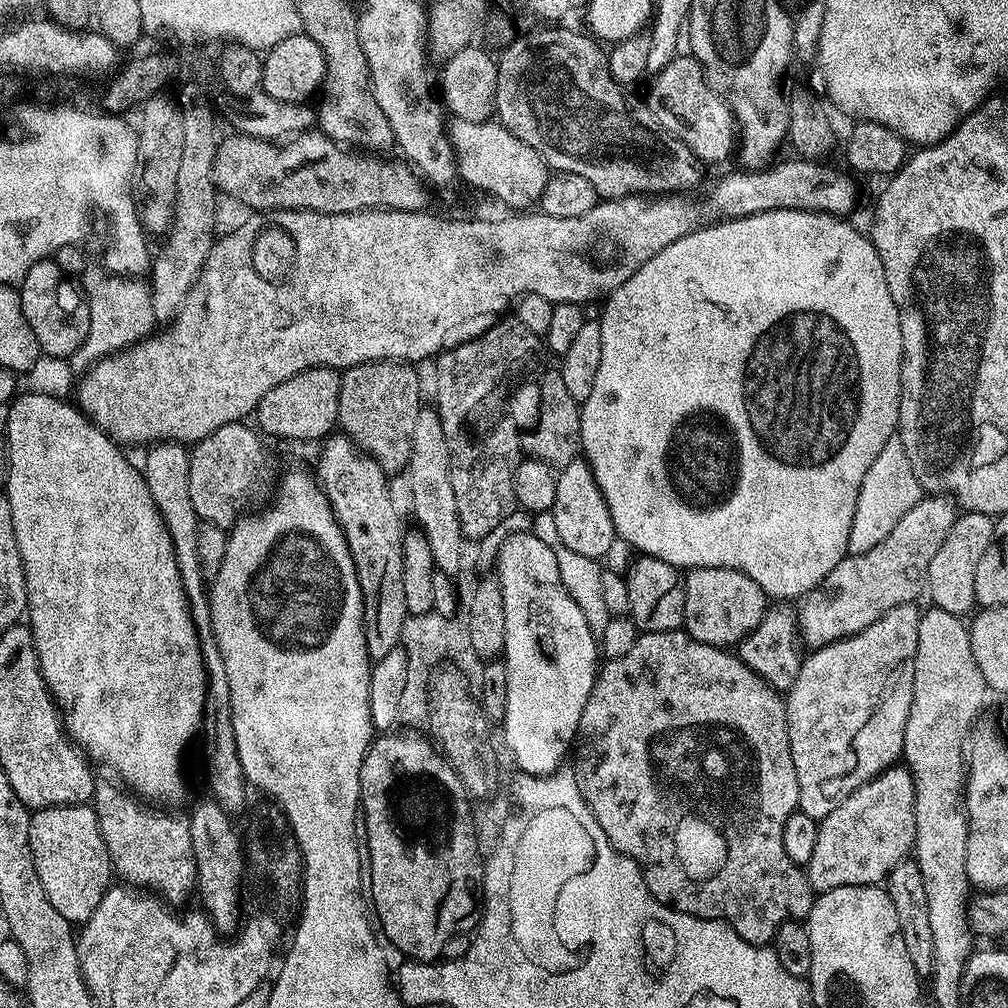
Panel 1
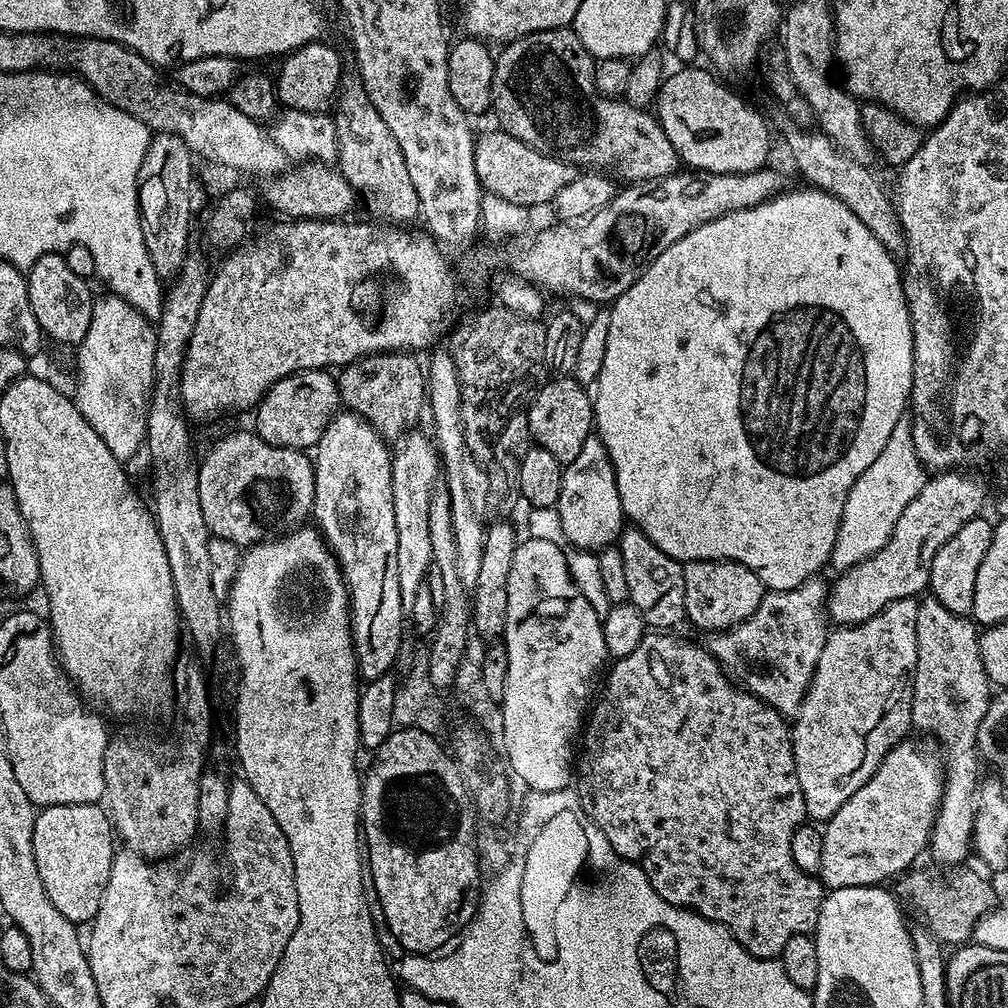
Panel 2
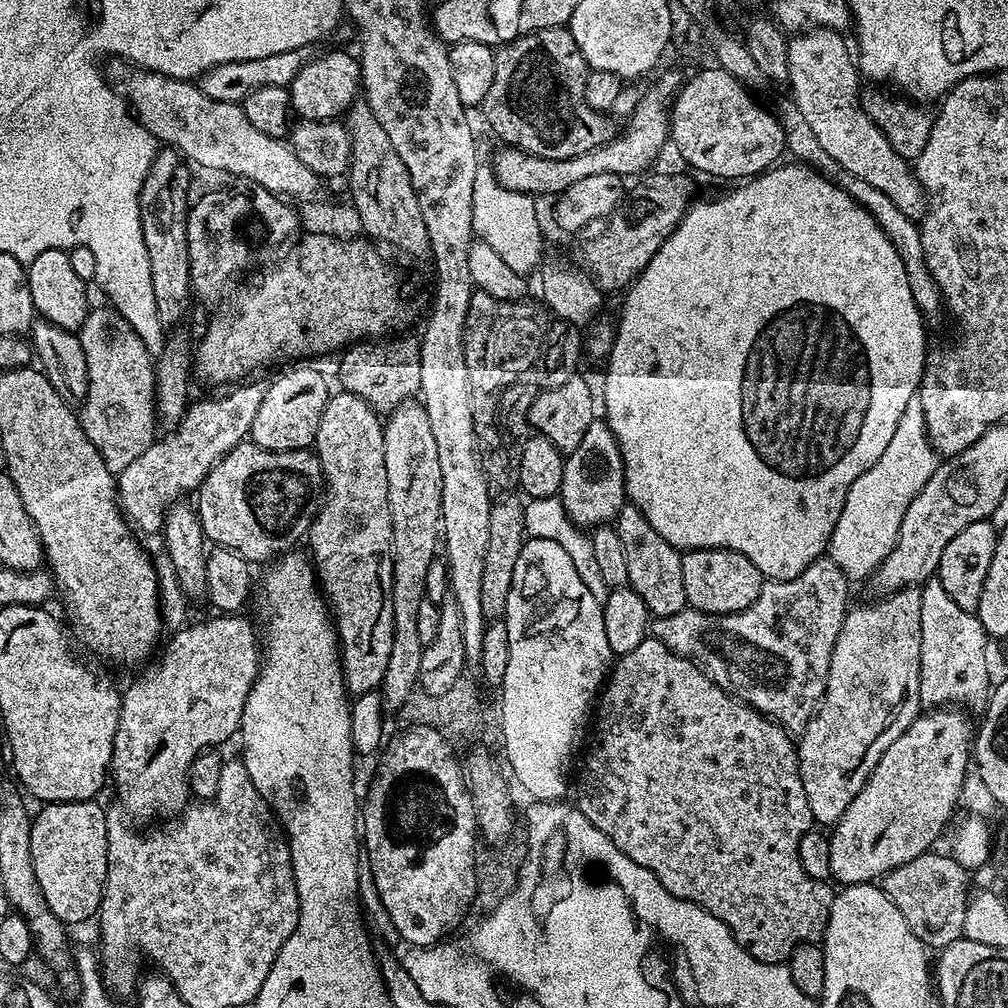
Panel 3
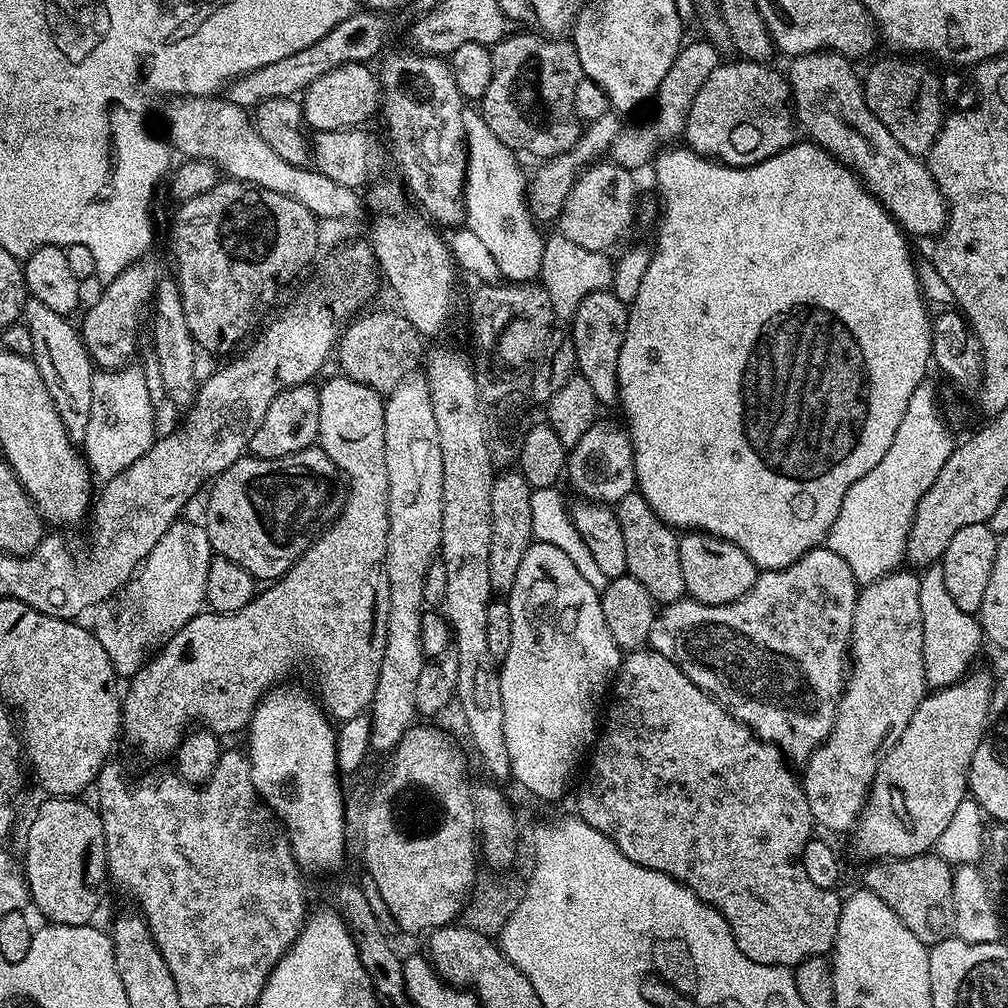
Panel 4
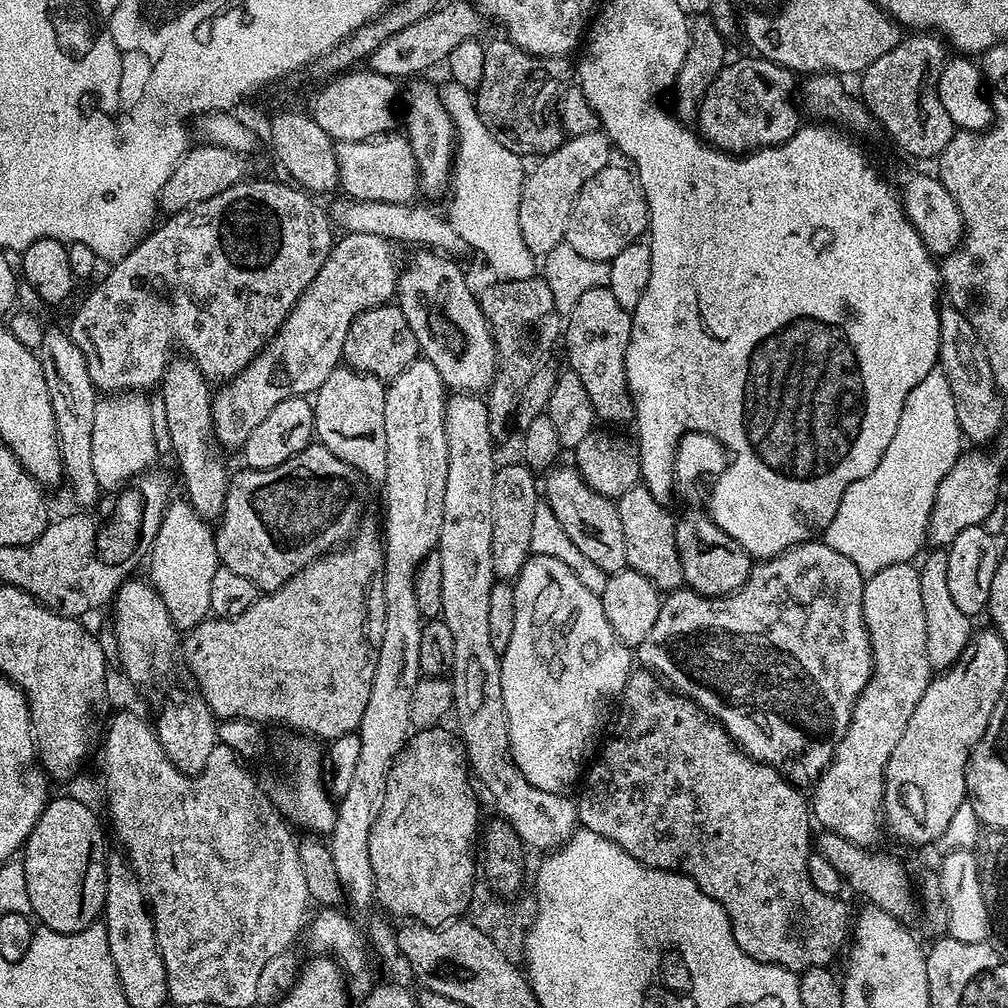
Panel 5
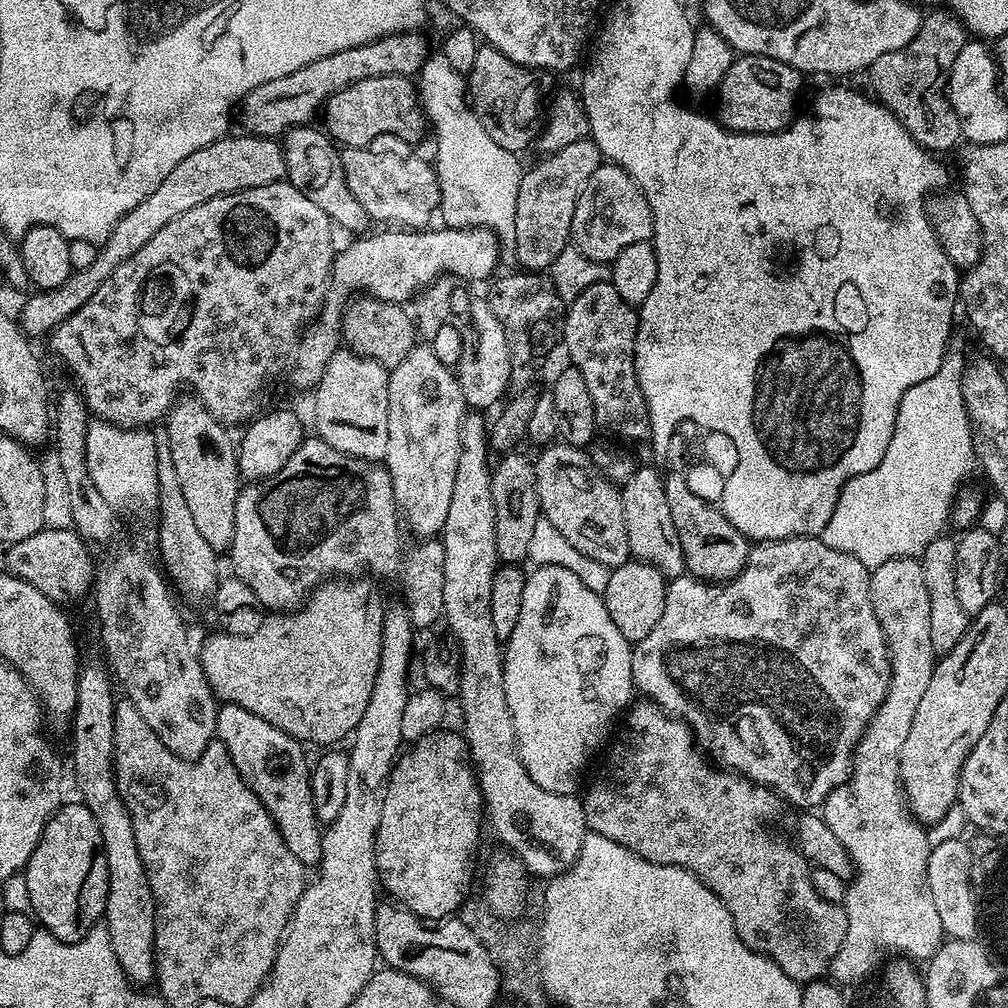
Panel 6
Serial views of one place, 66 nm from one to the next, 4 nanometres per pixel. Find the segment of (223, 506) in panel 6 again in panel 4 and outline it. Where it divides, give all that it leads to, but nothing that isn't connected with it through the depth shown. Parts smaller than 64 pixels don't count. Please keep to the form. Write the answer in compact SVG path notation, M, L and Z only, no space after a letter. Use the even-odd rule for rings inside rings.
M161 279L156 286L154 297L154 312L156 308L156 322L152 326L152 344L156 347L154 359L160 366L162 374L162 389L170 402L176 404L177 409L184 410L196 399L198 376L196 380L196 352L198 345L192 339L192 331L186 318L184 309L184 295L180 293L180 285L175 279Z

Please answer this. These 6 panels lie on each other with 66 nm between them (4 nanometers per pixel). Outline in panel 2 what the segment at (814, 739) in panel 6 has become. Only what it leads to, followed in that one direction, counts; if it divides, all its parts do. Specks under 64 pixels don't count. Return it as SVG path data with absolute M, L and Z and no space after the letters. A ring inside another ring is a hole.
M813 578L802 582L802 586L794 590L765 591L758 610L754 610L754 614L750 614L746 622L729 628L726 632L713 632L707 637L708 652L724 669L725 674L745 692L753 692L758 699L778 710L785 718L795 717L796 711L802 706L804 695L818 666L822 646L828 637L830 631L830 621L826 611L828 589L827 583L823 584L820 578Z

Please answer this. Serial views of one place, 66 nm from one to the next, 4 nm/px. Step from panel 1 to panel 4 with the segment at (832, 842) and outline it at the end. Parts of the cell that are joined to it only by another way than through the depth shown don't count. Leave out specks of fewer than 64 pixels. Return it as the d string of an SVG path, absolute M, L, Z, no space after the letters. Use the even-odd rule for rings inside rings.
M969 671L968 675L963 676L956 684L951 684L946 688L937 688L929 691L924 697L924 701L918 706L918 710L914 710L914 714L910 718L910 722L906 726L906 730L902 730L902 734L893 742L891 748L885 752L880 760L880 765L876 771L876 777L872 783L872 791L868 793L868 802L864 805L856 827L851 833L852 848L860 856L865 856L868 862L883 862L889 858L893 860L901 860L907 856L925 855L935 845L936 839L942 834L942 830L946 830L946 825L950 823L950 817L954 815L954 810L958 810L958 802L962 802L969 795L968 772L972 769L972 755L974 750L978 750L978 742L982 742L984 730L988 727L988 711L992 705L992 693L994 691L994 676L988 672Z

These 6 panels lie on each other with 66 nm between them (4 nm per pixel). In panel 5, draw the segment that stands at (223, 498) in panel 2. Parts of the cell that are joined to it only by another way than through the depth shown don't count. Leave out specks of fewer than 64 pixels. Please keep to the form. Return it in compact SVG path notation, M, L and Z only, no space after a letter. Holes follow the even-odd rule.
M319 442L309 444L294 458L282 462L282 466L270 470L245 467L243 471L237 476L235 473L228 482L224 513L214 528L217 556L223 567L242 574L242 578L250 578L261 593L281 588L307 564L351 540L361 527L360 515L368 496L364 476Z

